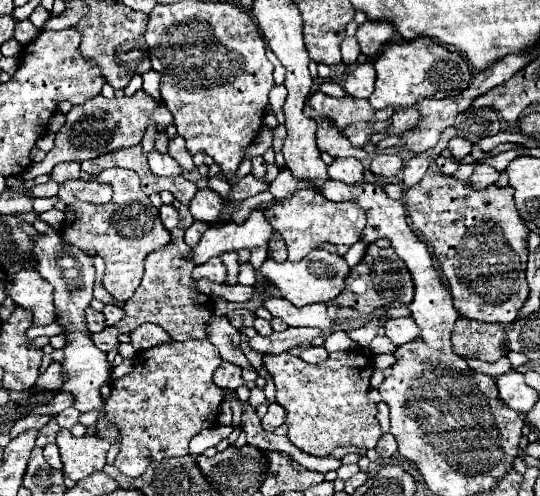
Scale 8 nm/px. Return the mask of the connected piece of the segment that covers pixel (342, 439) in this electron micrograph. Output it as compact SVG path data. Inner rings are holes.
M340 350L332 352L324 364L308 364L298 356L288 352L284 354L268 354L264 356L264 368L272 374L276 384L276 402L286 410L286 426L288 438L302 452L312 456L330 456L336 446L364 446L374 448L382 436L378 418L376 418L376 402L368 398L370 376L374 372L374 360L364 350Z

